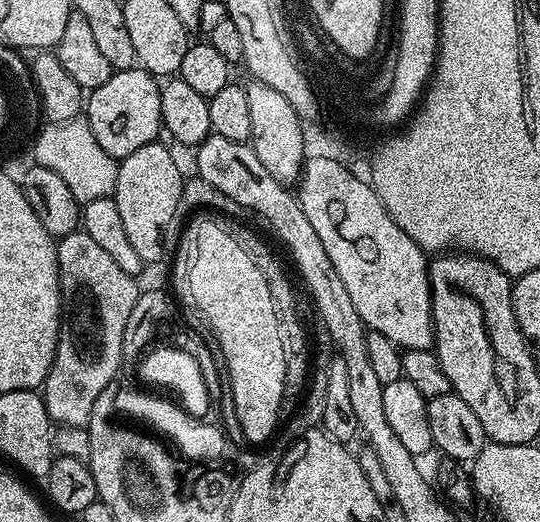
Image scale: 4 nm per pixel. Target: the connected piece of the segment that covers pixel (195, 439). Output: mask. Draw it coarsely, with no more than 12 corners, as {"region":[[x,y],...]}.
{"region":[[120,390],[122,413],[153,426],[183,457],[223,459],[228,435],[175,401]]}

